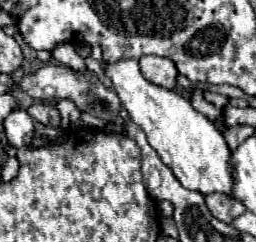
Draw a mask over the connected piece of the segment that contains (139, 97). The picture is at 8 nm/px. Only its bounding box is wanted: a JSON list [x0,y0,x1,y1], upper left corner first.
[104,59,234,195]

